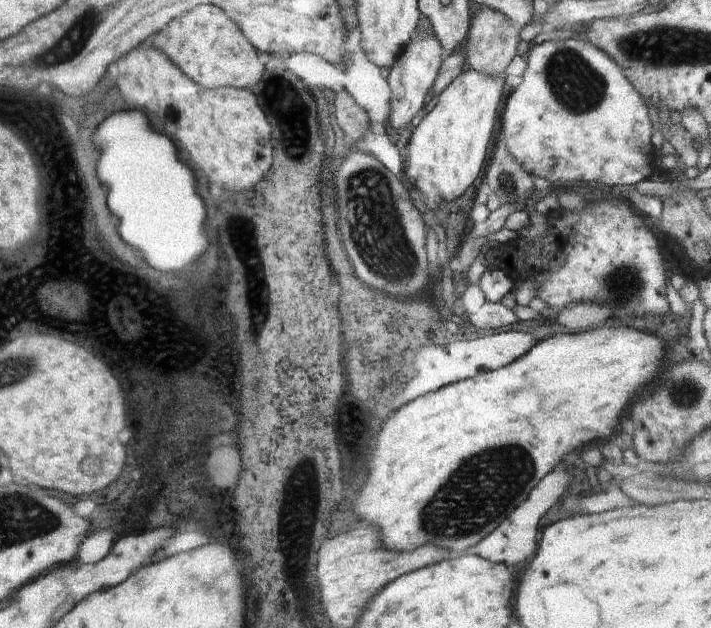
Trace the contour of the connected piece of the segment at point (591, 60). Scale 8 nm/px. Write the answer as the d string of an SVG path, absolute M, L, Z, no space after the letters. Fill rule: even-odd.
M575 37L570 40L548 40L542 44L532 45L528 52L528 60L526 60L526 72L524 72L522 83L513 90L508 98L506 108L504 108L504 116L502 116L501 135L506 140L508 152L512 154L512 158L516 162L520 162L520 166L531 176L538 176L553 183L555 186L569 187L578 181L598 182L606 187L617 185L634 185L636 183L647 180L654 174L658 168L659 161L655 154L655 148L652 144L651 137L654 132L652 121L649 118L649 107L642 100L640 92L632 86L632 82L628 80L628 76L624 76L622 68L614 62L614 58L610 58L608 54L604 54L604 50L600 50L598 46L590 44L585 39Z

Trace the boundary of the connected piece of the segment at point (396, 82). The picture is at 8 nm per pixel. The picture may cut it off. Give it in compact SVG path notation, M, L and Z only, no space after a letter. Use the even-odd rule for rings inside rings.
M417 30L415 35L412 36L412 40L408 42L408 46L404 48L400 58L392 66L387 78L389 91L391 92L388 106L390 106L389 120L392 128L405 134L403 128L406 128L407 124L411 124L415 116L425 111L423 106L424 102L427 102L426 95L432 90L432 86L438 78L444 57L441 45L430 30Z

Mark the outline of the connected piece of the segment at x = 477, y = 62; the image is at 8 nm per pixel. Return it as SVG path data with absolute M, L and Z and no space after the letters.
M477 9L470 24L468 37L464 45L467 49L466 63L474 72L506 76L506 69L517 55L520 28L515 26L504 14L492 10Z

